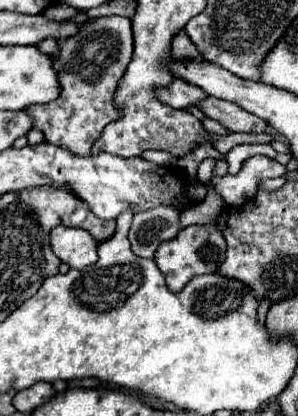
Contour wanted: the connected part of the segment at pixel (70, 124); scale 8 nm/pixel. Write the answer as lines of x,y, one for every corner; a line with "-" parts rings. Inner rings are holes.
102,16
102,18
88,18
76,34
68,36
66,40
58,40
60,52
50,54
54,64
58,82
60,82
60,96
58,100
46,104
34,104
24,108
30,112
34,120
34,130
44,134
44,142
70,148
76,156
90,156
90,148
98,140
102,128
118,118
118,110
112,104
116,84
126,72
126,66
132,60
134,40
130,18
126,16

